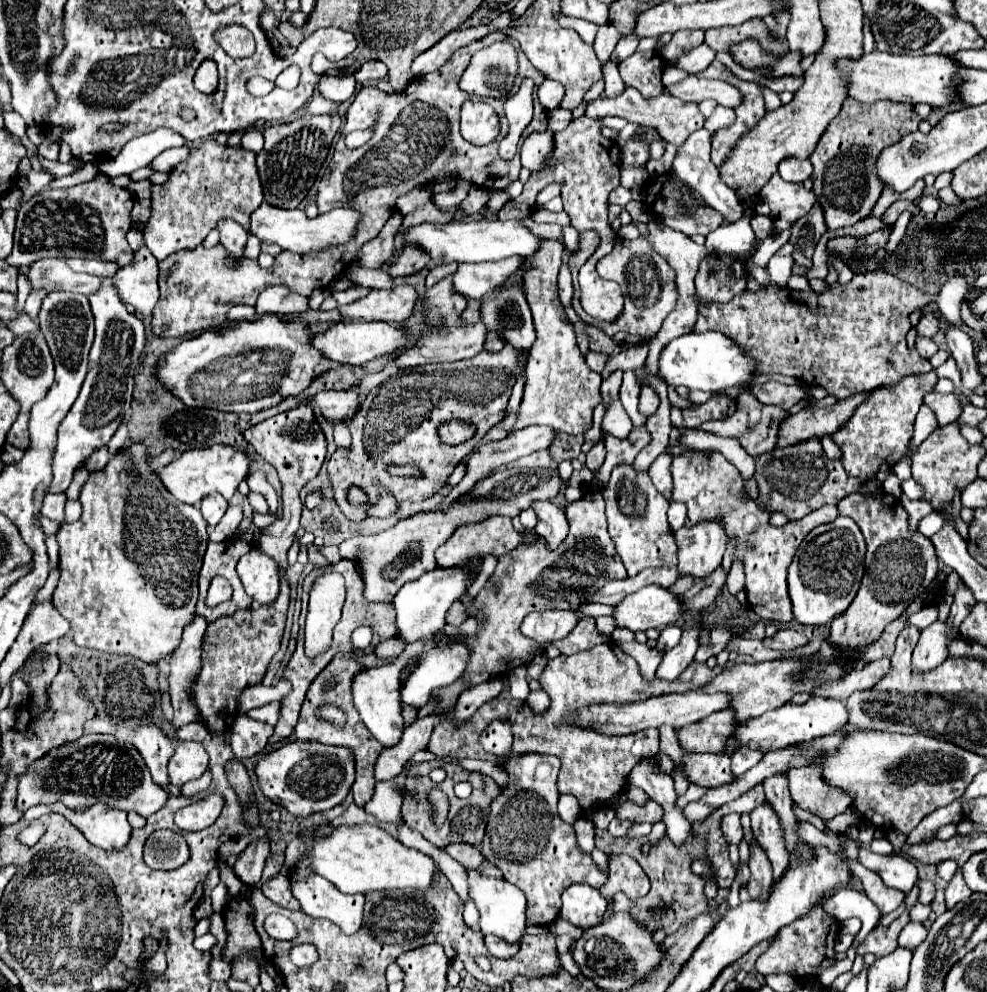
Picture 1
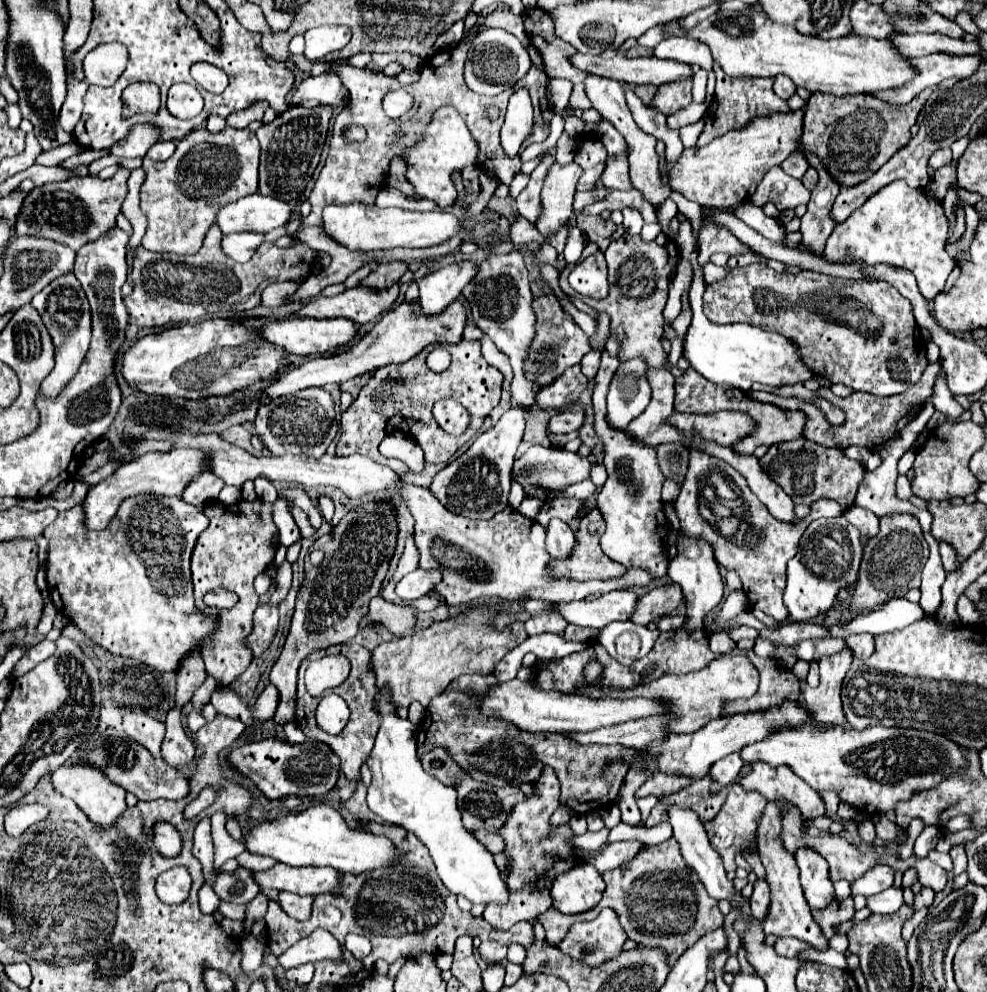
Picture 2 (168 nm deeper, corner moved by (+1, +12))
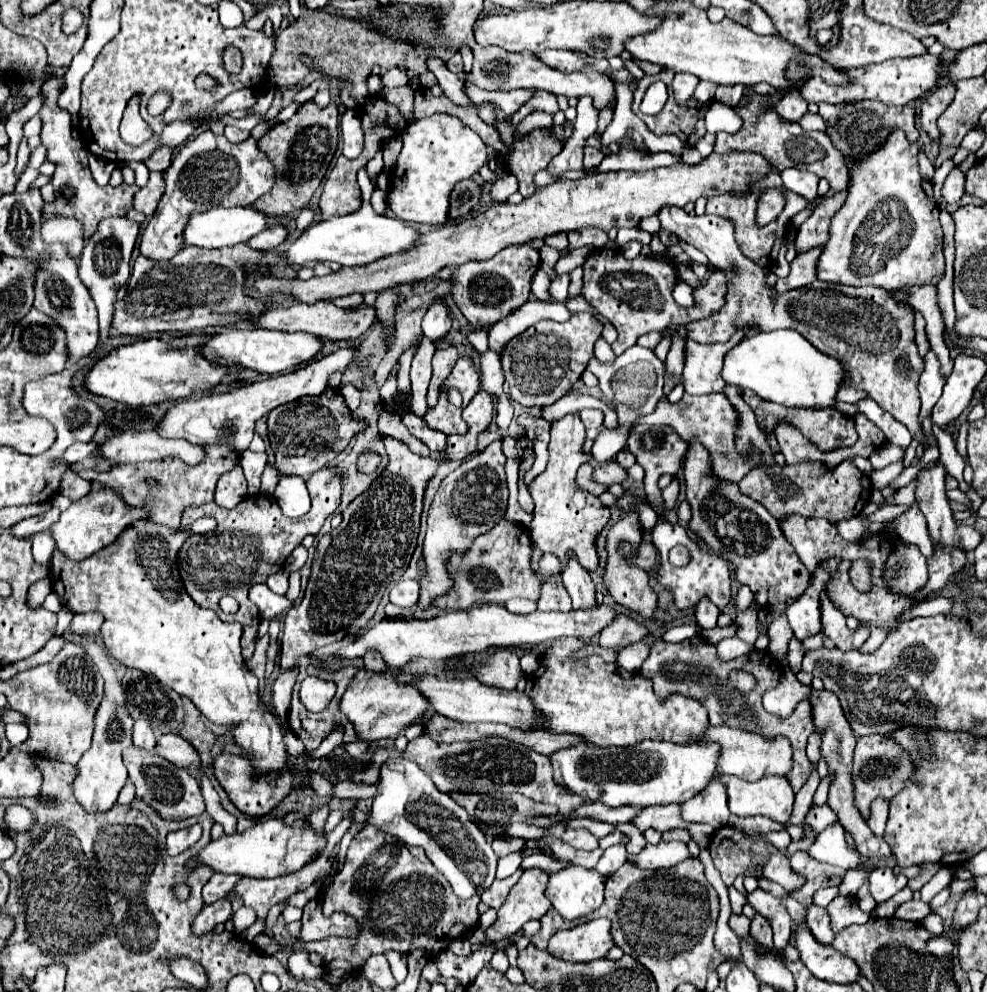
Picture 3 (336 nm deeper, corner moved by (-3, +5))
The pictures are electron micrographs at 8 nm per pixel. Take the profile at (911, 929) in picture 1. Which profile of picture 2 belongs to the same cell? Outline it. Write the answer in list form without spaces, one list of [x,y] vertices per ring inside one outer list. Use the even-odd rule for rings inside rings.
[[[923,888],[917,896],[915,896],[915,902],[913,902],[913,910],[921,910],[921,908],[927,908],[933,904],[933,896],[935,892],[931,888]]]

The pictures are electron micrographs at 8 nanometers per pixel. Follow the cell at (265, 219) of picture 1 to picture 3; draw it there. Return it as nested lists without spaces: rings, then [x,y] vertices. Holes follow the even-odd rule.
[[[215,207],[203,213],[191,213],[189,221],[183,229],[183,243],[195,245],[201,249],[221,249],[221,247],[233,247],[239,243],[247,243],[253,235],[261,233],[267,225],[267,217],[251,207]]]

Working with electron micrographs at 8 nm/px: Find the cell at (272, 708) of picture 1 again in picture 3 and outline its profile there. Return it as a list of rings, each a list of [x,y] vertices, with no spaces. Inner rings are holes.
[[[295,665],[293,669],[283,671],[273,685],[273,703],[275,703],[277,717],[281,721],[287,719],[287,711],[289,711],[289,703],[291,703],[291,689],[297,681],[297,673],[299,673],[299,667]]]

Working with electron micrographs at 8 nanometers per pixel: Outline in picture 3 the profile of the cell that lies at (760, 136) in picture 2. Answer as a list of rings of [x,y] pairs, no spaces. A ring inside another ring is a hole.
[[[725,153],[709,155],[699,165],[685,165],[683,161],[649,169],[649,171],[611,171],[595,173],[579,181],[559,179],[551,185],[537,187],[533,195],[525,197],[519,205],[497,203],[477,217],[463,219],[461,223],[445,223],[441,227],[429,229],[417,237],[413,247],[385,255],[373,263],[357,267],[341,267],[327,277],[311,277],[307,281],[299,277],[261,277],[255,281],[259,293],[283,293],[295,297],[299,303],[313,305],[317,301],[329,301],[335,297],[345,297],[353,293],[381,293],[383,289],[393,289],[401,283],[415,283],[433,277],[443,267],[463,265],[469,261],[485,261],[509,245],[523,245],[533,239],[543,239],[555,233],[581,231],[585,227],[599,227],[605,233],[613,227],[639,227],[639,221],[657,215],[663,207],[675,205],[685,207],[689,201],[697,201],[699,195],[709,199],[719,193],[745,193],[747,185],[761,179],[771,165],[757,153]]]

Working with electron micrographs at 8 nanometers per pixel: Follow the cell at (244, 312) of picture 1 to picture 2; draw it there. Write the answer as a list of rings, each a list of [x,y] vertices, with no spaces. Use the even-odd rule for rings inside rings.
[[[293,282],[267,286],[261,294],[261,306],[281,306],[285,302],[285,298],[291,296],[297,290],[297,286],[299,284],[293,284]]]

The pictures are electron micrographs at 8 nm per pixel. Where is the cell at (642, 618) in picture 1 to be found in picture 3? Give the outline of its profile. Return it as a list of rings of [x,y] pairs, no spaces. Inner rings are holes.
[[[483,603],[465,611],[449,611],[433,619],[383,619],[381,623],[367,629],[361,637],[357,637],[351,645],[337,651],[335,657],[339,661],[355,661],[355,659],[363,659],[365,653],[375,651],[381,655],[381,659],[389,669],[399,669],[421,657],[441,661],[441,659],[451,659],[455,655],[481,653],[489,647],[517,647],[517,645],[531,647],[531,645],[555,641],[559,637],[591,639],[597,633],[601,633],[601,629],[609,625],[609,621],[613,621],[615,615],[617,615],[615,609],[607,605],[599,605],[597,609],[585,609],[585,611],[583,609],[569,611],[569,613],[533,611],[527,615],[513,615],[501,605]]]

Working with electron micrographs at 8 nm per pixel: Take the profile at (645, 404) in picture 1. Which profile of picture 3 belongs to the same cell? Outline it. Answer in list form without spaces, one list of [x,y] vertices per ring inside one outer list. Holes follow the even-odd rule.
[[[593,249],[583,265],[585,269],[585,299],[605,317],[617,331],[619,337],[611,345],[615,355],[621,355],[625,349],[633,347],[637,339],[651,331],[663,331],[669,325],[685,325],[691,321],[705,319],[707,315],[719,311],[725,303],[727,279],[721,271],[710,275],[707,283],[694,290],[693,307],[679,307],[673,299],[673,287],[677,283],[675,265],[665,259],[635,257],[625,259],[619,251],[611,249]]]

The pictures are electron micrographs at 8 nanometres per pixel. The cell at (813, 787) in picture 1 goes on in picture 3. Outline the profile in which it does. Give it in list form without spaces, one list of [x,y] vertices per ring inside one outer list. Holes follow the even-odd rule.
[[[713,775],[713,779],[721,781],[727,789],[727,805],[729,811],[733,815],[739,817],[747,817],[747,815],[765,815],[771,817],[777,823],[785,823],[791,815],[791,807],[793,807],[793,799],[795,793],[789,789],[789,783],[785,781],[785,777],[761,777],[759,781],[741,781],[739,777],[729,777],[729,775]]]

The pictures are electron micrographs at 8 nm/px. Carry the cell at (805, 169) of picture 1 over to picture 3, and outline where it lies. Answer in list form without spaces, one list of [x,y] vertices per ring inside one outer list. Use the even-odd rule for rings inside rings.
[[[791,167],[791,169],[781,171],[781,179],[783,179],[783,185],[787,191],[805,197],[807,203],[813,203],[817,199],[817,183],[819,183],[817,175],[805,171],[805,169]]]

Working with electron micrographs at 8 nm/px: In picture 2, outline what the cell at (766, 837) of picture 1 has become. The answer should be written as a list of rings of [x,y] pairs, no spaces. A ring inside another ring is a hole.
[[[769,802],[761,820],[759,820],[759,828],[757,828],[757,850],[759,850],[759,856],[761,856],[763,866],[767,870],[767,882],[771,888],[769,912],[767,912],[765,920],[761,922],[763,932],[765,932],[765,936],[769,936],[769,934],[773,934],[773,936],[795,936],[795,938],[801,938],[801,940],[813,944],[815,950],[827,950],[827,940],[823,938],[819,926],[815,924],[811,910],[809,910],[809,904],[803,896],[795,858],[791,852],[785,850],[779,834],[781,834],[781,820],[779,820],[777,808]]]

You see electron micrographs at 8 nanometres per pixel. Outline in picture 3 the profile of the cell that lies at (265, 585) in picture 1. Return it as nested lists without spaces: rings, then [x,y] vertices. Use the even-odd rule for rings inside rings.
[[[253,585],[253,589],[249,591],[249,599],[259,607],[265,619],[273,619],[293,607],[293,603],[287,597],[275,595],[267,585]]]

